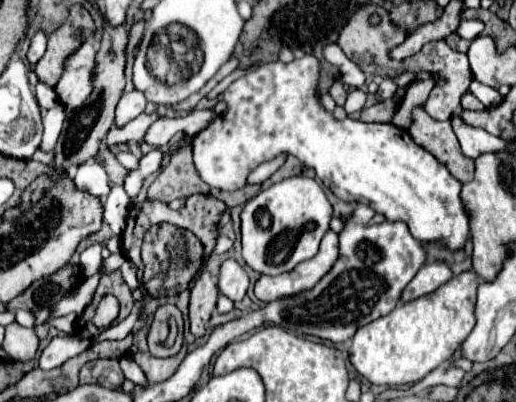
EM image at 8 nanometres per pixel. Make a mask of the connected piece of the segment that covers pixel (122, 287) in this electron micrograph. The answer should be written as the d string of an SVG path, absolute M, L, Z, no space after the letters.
M115 270L115 272L109 272L109 274L101 274L101 280L99 280L99 294L113 294L117 300L119 300L119 306L121 306L121 312L119 312L119 318L115 322L121 322L129 316L131 308L133 308L133 296L121 276L121 270Z

